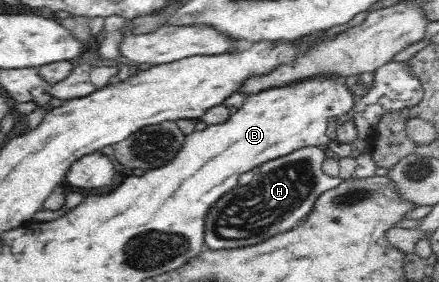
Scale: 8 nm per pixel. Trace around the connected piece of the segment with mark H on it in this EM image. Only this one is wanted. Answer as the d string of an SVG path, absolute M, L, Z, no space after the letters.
M307 146L299 148L287 156L279 156L275 160L269 160L256 168L253 179L249 184L237 185L229 192L226 192L207 212L205 220L204 241L211 250L235 249L256 245L271 236L279 233L297 229L297 223L305 220L306 216L313 210L315 201L323 192L338 187L344 180L337 177L328 176L323 172L322 164L326 159L323 147Z

